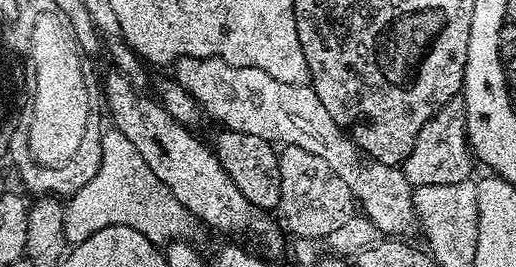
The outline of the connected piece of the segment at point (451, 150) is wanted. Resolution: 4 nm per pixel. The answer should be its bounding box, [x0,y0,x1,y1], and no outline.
[403,94,475,188]

